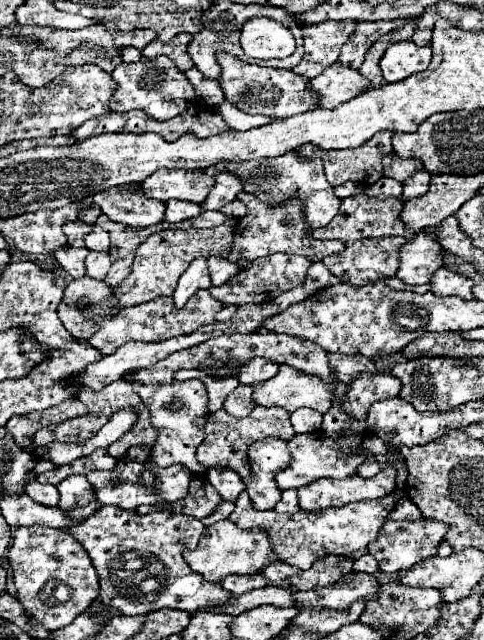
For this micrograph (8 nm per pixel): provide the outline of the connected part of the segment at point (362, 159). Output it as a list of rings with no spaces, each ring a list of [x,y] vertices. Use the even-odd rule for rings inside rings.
[[[384,130],[384,132],[378,132],[378,136],[372,136],[366,144],[358,148],[348,148],[348,150],[322,150],[322,148],[314,148],[312,144],[304,144],[300,148],[300,156],[322,158],[326,162],[326,178],[332,186],[340,186],[342,182],[348,182],[348,180],[358,182],[362,186],[370,186],[382,178],[382,156],[386,156],[390,150],[392,150],[392,132]]]

